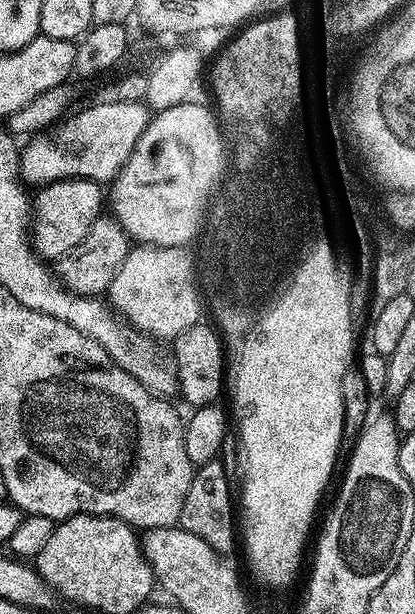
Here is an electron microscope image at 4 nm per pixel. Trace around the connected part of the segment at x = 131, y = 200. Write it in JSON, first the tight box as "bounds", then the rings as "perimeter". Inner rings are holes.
{"bounds":[108,103,220,248],"perimeter":[[[194,103],[177,104],[168,110],[154,112],[151,115],[149,126],[144,130],[144,134],[140,134],[126,164],[114,177],[112,181],[114,189],[111,192],[109,189],[108,208],[114,219],[126,234],[140,236],[143,243],[153,240],[155,245],[161,248],[176,248],[181,246],[182,240],[189,245],[195,239],[194,235],[203,231],[198,218],[203,214],[203,204],[210,201],[210,184],[218,175],[220,167],[220,149],[214,124],[211,124],[215,113],[202,104]]]}

